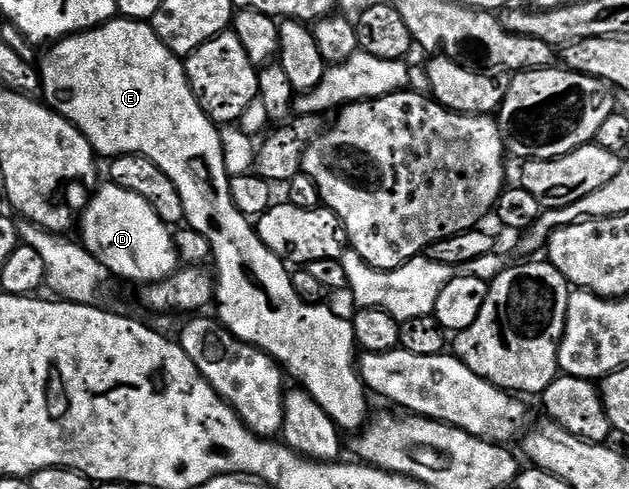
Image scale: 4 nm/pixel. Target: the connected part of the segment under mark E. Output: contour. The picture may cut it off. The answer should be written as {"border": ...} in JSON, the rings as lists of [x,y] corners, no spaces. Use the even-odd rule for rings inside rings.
{"border":[[[115,18],[109,20],[106,24],[99,24],[97,28],[89,28],[87,32],[78,32],[74,36],[65,36],[64,39],[57,41],[53,45],[54,48],[46,56],[46,61],[43,62],[42,68],[40,64],[40,84],[44,89],[46,88],[46,96],[44,100],[49,107],[54,111],[65,116],[74,125],[83,132],[88,138],[88,142],[94,147],[95,153],[99,157],[110,156],[109,158],[117,158],[120,156],[146,156],[152,162],[156,162],[156,166],[160,166],[160,170],[164,170],[164,174],[168,174],[168,178],[172,178],[172,182],[176,186],[176,190],[180,190],[180,198],[184,202],[184,210],[186,211],[185,223],[189,227],[195,228],[200,234],[204,234],[204,238],[208,238],[210,243],[210,250],[212,253],[212,264],[218,267],[216,271],[216,305],[218,304],[217,319],[227,328],[237,340],[248,342],[252,346],[256,346],[261,352],[266,352],[273,360],[278,361],[279,365],[287,373],[290,372],[299,380],[301,387],[306,390],[312,389],[312,394],[320,402],[323,410],[330,415],[339,429],[346,430],[346,428],[361,429],[367,423],[368,415],[366,416],[366,396],[368,397],[368,389],[365,384],[354,380],[346,372],[341,372],[337,368],[338,363],[342,363],[344,367],[355,367],[356,356],[354,360],[354,352],[356,353],[356,341],[354,338],[354,321],[342,316],[337,316],[330,308],[325,308],[322,304],[305,304],[302,301],[302,296],[298,293],[298,288],[294,285],[294,280],[290,277],[287,261],[283,260],[281,256],[275,254],[258,236],[257,227],[252,223],[251,217],[247,216],[245,212],[239,210],[238,205],[235,204],[232,198],[232,190],[230,189],[230,182],[232,177],[226,172],[224,166],[224,150],[222,149],[222,134],[219,125],[215,124],[213,120],[207,116],[202,108],[202,103],[199,102],[198,97],[195,96],[194,91],[190,89],[190,80],[186,76],[186,65],[179,57],[174,55],[170,47],[162,41],[155,33],[153,27],[145,20],[128,20],[125,18]],[[298,360],[307,360],[314,368],[326,368],[319,376],[313,376],[306,368],[301,368],[298,365]]]}

